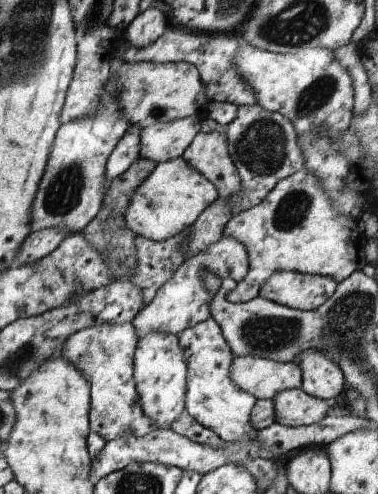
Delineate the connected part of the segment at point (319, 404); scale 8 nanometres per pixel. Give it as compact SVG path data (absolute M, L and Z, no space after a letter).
M301 387L274 394L275 421L283 426L307 426L326 417L329 402L308 395Z

